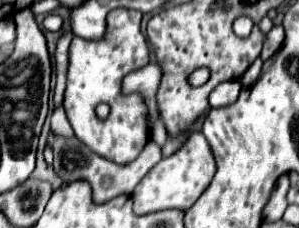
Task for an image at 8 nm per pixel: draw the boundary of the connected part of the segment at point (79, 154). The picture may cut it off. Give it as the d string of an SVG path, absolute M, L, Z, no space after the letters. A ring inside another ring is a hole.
M57 105L53 109L53 115L51 115L51 129L53 133L49 133L47 141L49 145L53 147L53 151L59 151L55 155L55 169L57 169L57 175L59 175L59 169L67 169L73 177L77 179L83 179L89 182L92 188L93 201L97 204L105 203L111 199L117 197L117 195L131 195L135 185L145 177L145 173L161 159L161 149L149 141L145 145L145 149L141 151L141 155L129 163L115 163L115 161L109 161L101 155L95 155L93 151L89 151L89 147L85 143L81 143L77 137L71 137L73 131L71 131L71 125L69 125L69 119L65 115L65 109L63 105ZM65 135L65 137L61 137Z

